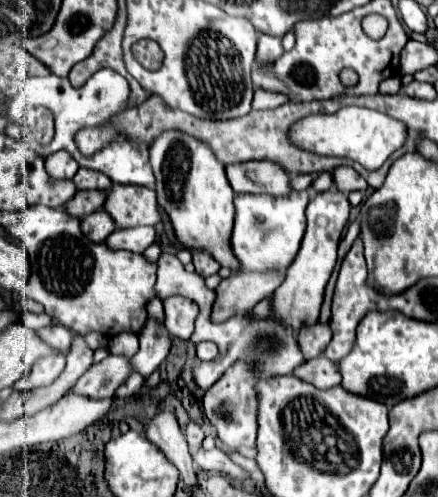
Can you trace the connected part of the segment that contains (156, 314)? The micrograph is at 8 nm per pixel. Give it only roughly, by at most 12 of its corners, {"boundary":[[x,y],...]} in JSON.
{"boundary":[[152,298],[146,306],[148,318],[164,324],[164,310],[158,298]]}

